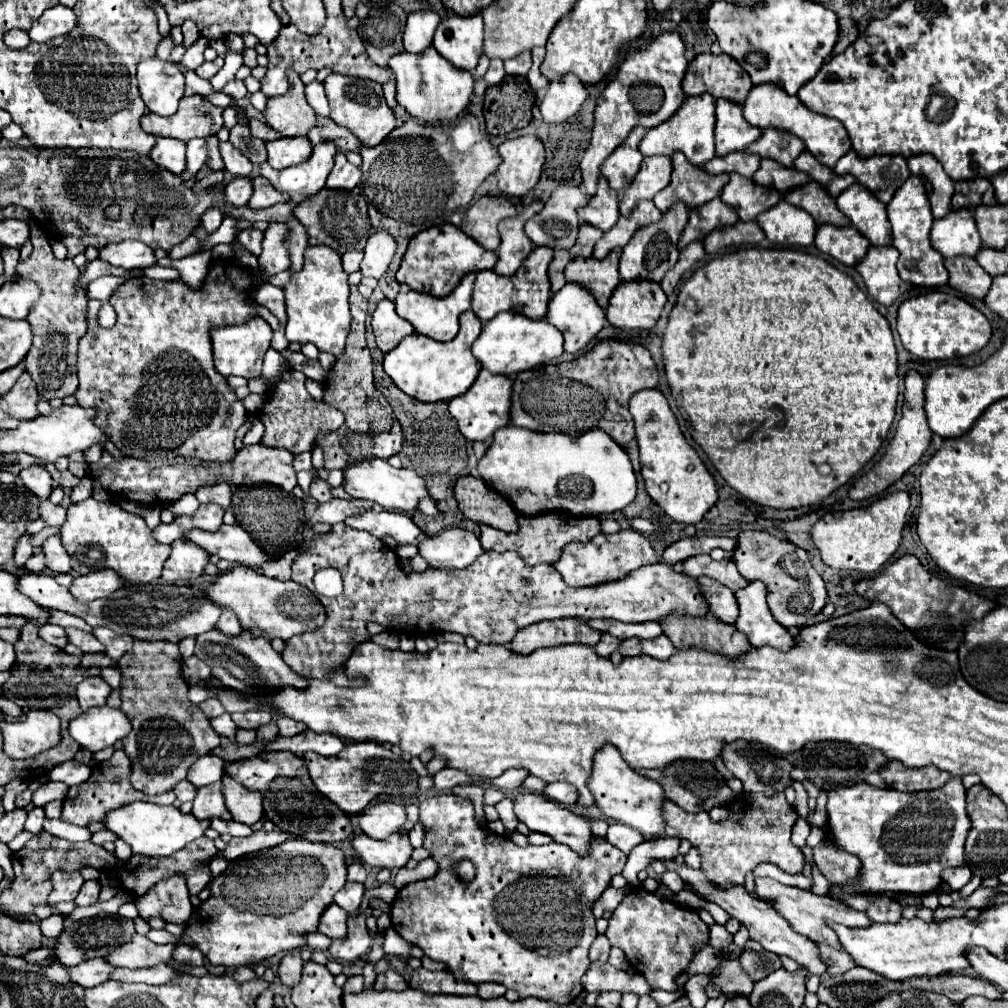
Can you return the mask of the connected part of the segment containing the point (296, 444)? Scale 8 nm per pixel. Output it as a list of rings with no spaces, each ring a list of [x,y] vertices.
[[[284,369],[282,381],[266,391],[264,405],[258,411],[258,419],[266,421],[266,435],[262,437],[262,445],[284,447],[292,453],[302,453],[302,451],[310,451],[318,437],[342,427],[344,415],[324,401],[316,403],[306,391],[304,381],[306,381],[304,373],[294,369]]]

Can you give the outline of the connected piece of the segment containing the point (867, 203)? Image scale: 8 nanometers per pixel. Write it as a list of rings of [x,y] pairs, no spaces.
[[[852,183],[838,199],[838,209],[850,219],[850,223],[870,239],[872,245],[892,245],[890,221],[886,217],[886,205],[872,195],[864,185]]]

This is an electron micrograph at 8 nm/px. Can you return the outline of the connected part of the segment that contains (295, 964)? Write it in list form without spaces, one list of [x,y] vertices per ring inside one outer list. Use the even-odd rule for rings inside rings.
[[[288,953],[280,965],[278,965],[278,979],[286,985],[286,987],[294,987],[300,983],[300,975],[302,975],[302,959],[300,953]]]

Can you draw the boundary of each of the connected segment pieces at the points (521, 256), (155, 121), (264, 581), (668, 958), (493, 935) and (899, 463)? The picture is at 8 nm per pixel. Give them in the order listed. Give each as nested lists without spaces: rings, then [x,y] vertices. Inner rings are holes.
[[[534,201],[520,215],[500,221],[498,231],[502,237],[502,245],[498,249],[498,263],[494,267],[498,275],[514,275],[518,267],[524,263],[524,259],[528,257],[528,253],[534,249],[534,243],[524,233],[524,223],[540,209],[542,209],[542,201]]]
[[[200,95],[182,97],[178,111],[172,117],[160,117],[146,113],[142,117],[142,129],[156,137],[172,137],[188,143],[194,137],[210,137],[220,131],[222,107],[208,103]]]
[[[236,565],[220,573],[218,579],[204,589],[204,595],[208,595],[212,603],[218,603],[218,607],[232,609],[242,629],[252,631],[256,637],[266,637],[268,641],[276,637],[288,641],[294,635],[316,631],[326,619],[322,603],[304,585],[294,581],[270,579],[244,565]]]
[[[632,887],[614,909],[606,937],[626,953],[630,965],[642,973],[654,989],[678,991],[676,977],[684,973],[692,961],[694,945],[708,945],[708,925],[698,917],[696,909],[680,907],[642,887]]]
[[[434,795],[426,801],[420,803],[420,823],[424,823],[428,827],[428,835],[426,835],[426,841],[424,841],[424,847],[432,849],[434,851],[434,859],[440,863],[440,871],[424,880],[418,880],[408,883],[406,887],[402,887],[392,903],[392,911],[390,911],[390,917],[392,917],[392,927],[398,931],[400,937],[404,937],[408,943],[420,947],[430,959],[434,961],[444,961],[448,965],[448,969],[454,973],[456,979],[462,979],[462,981],[470,981],[474,985],[480,985],[480,983],[486,983],[486,981],[494,981],[494,983],[500,983],[504,985],[506,989],[514,989],[520,997],[536,997],[536,999],[542,999],[542,1001],[554,1001],[554,1003],[572,1003],[576,1001],[576,997],[582,993],[582,975],[588,971],[588,965],[590,965],[590,959],[588,959],[588,949],[592,945],[592,941],[596,939],[596,921],[594,921],[594,915],[592,915],[592,905],[594,901],[602,895],[602,891],[610,885],[610,879],[614,875],[620,875],[624,865],[626,865],[626,853],[620,851],[618,847],[614,847],[606,837],[598,837],[598,835],[592,835],[592,843],[590,843],[590,849],[588,853],[582,857],[578,855],[576,851],[572,851],[570,847],[564,847],[556,841],[548,843],[548,845],[540,845],[540,847],[534,847],[534,845],[526,845],[526,847],[518,847],[514,845],[512,841],[508,841],[508,837],[504,835],[498,835],[498,833],[492,833],[490,829],[482,829],[480,823],[474,819],[474,807],[472,807],[472,801],[468,799],[462,799],[462,797],[456,797],[456,795]],[[436,817],[456,817],[450,825],[448,825],[448,831],[446,835],[436,843]],[[460,861],[472,861],[474,867],[476,867],[476,877],[472,881],[462,881],[456,873],[454,873],[454,867],[460,863]]]
[[[910,370],[906,374],[906,391],[904,391],[904,405],[902,405],[902,419],[898,423],[898,429],[892,437],[892,441],[888,443],[888,449],[884,453],[884,457],[870,469],[866,471],[860,479],[854,481],[854,485],[850,487],[850,499],[854,501],[862,501],[862,499],[870,499],[876,497],[880,493],[884,493],[888,489],[888,485],[892,485],[896,479],[900,479],[912,465],[916,465],[920,461],[920,457],[924,455],[924,451],[930,445],[932,439],[932,431],[926,423],[926,413],[924,413],[924,378],[915,370]]]

